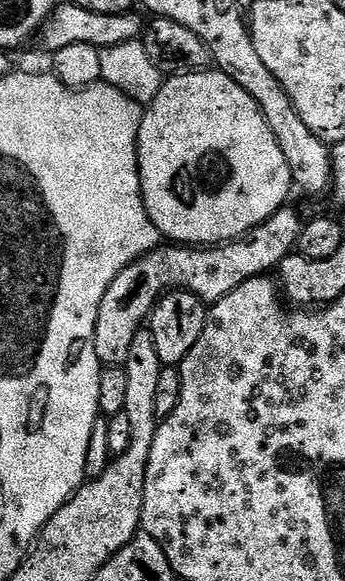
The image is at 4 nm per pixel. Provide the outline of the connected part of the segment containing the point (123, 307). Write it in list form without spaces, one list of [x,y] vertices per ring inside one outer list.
[[[285,206],[279,208],[266,222],[231,244],[185,246],[169,243],[126,266],[126,270],[122,270],[122,274],[118,274],[114,282],[110,282],[110,290],[106,290],[102,306],[98,306],[98,322],[94,326],[94,350],[101,365],[123,366],[130,354],[134,334],[138,334],[145,327],[146,321],[152,315],[152,309],[165,292],[193,292],[205,305],[211,306],[217,300],[226,298],[230,290],[238,290],[242,282],[255,276],[275,273],[280,263],[296,252],[296,243],[304,225],[305,221],[300,220],[292,206]]]

